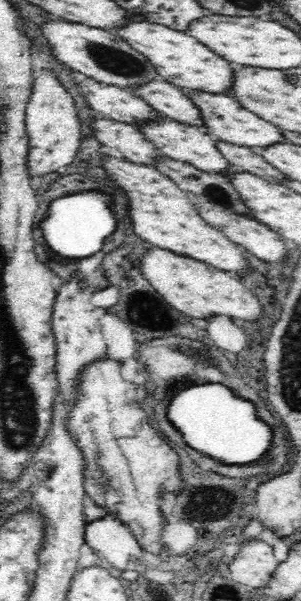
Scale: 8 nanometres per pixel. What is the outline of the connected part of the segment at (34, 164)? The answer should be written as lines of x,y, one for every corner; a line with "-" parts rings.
33,68
31,94
25,109
25,120
30,144
28,170
32,177
56,171
58,167
64,167
74,161
82,139
76,100
66,91
66,87
52,69

